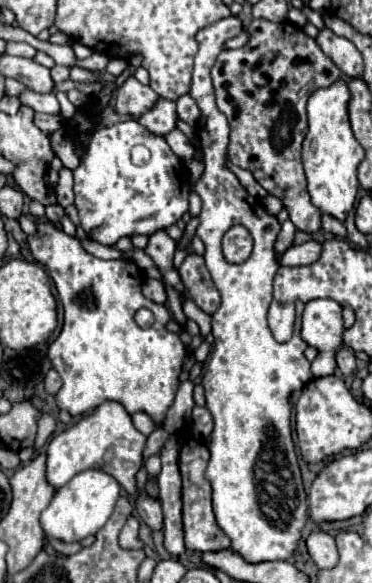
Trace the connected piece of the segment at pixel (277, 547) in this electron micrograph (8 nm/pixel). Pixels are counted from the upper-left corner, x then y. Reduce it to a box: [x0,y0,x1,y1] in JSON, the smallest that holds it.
[189,16,313,564]

